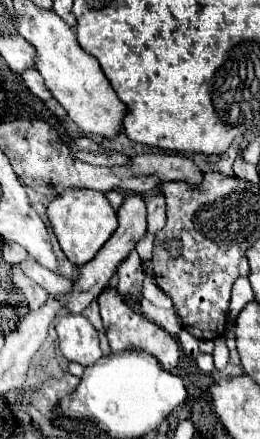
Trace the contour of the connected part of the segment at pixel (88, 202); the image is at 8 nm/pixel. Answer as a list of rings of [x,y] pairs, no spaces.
[[[66,189],[56,199],[50,201],[46,215],[62,251],[74,265],[88,263],[118,227],[116,213],[110,207],[104,193],[92,189]]]

